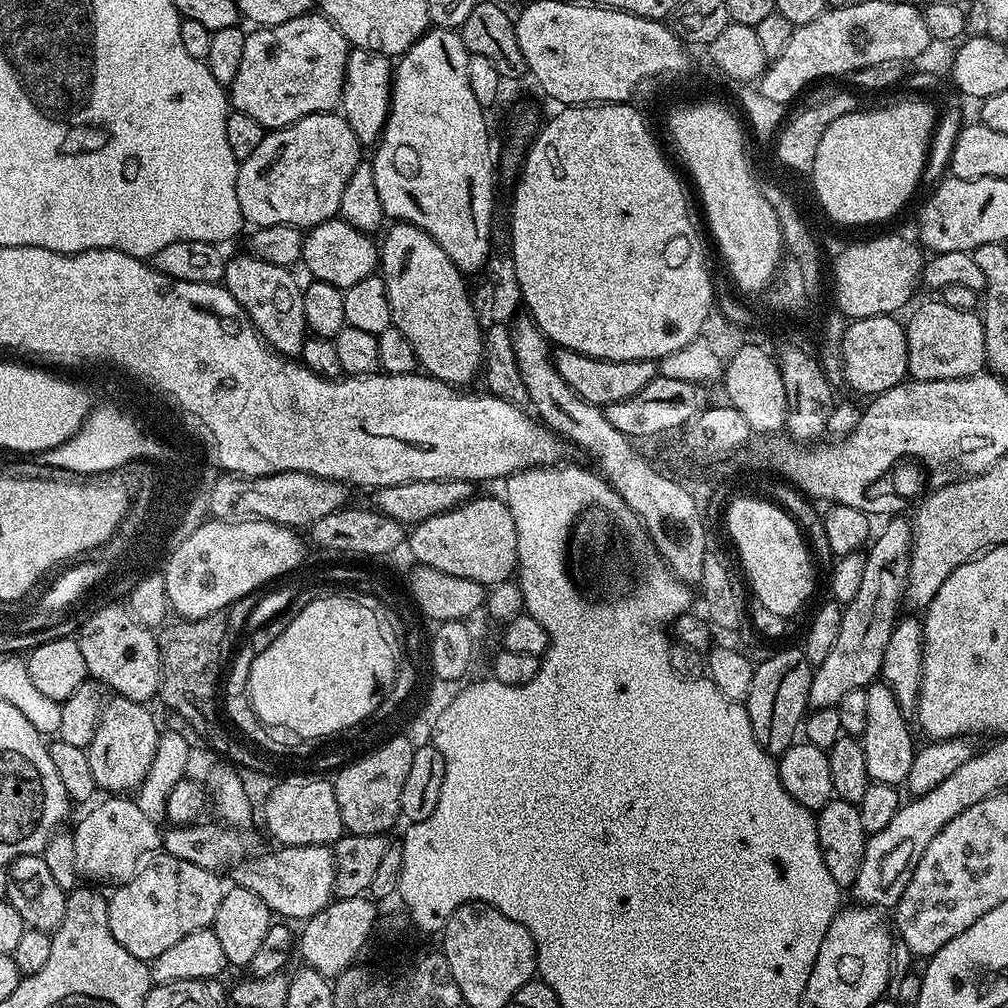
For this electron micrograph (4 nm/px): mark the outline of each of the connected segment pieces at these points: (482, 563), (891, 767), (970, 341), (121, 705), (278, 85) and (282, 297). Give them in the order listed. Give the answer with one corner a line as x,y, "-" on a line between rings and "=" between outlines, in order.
480,496
440,512
436,516
426,518
421,524
411,529
406,540
406,548
412,551
416,564
425,564
434,570
442,570
442,574
454,574
458,578
470,578
474,582
491,586
509,579
517,571
516,563
516,531
514,518
510,518
510,510
503,499
492,496
=
873,682
864,689
866,694
866,730
859,737
862,750
866,754
866,774
874,784
903,785
910,774
910,762
914,762
917,745
912,744
912,734
908,730
909,717
900,708
894,690
883,682
=
943,299
928,300
912,312
912,317
904,324
906,334
906,358
908,359
908,376
914,380
953,380
963,376
974,376
983,373
986,368
984,355
984,322
975,311
954,310
946,306
=
113,695
105,703
94,738
86,750
97,789
105,788
108,794
132,794
144,783
162,735
161,729
156,729
155,718
146,709
144,704
127,700
125,696
=
305,14
294,18
290,22
275,24
273,28
257,27
255,30
252,30
252,32
249,31
246,35
246,51
242,53
242,63
238,66
238,78
234,78
234,82
230,85
231,107
242,114
250,114
250,118
256,119
265,130
284,128
288,124
298,122
310,114
331,112
339,109
344,99
344,75
346,74
346,62
348,61
349,51
350,45
347,38
344,37
344,35
333,26
332,21
323,14
=
245,254
236,256
224,265
224,289
246,310
252,325
258,330
269,348
282,356
299,357
306,337
309,335
306,310
302,310
304,288
292,277
292,268
274,266
274,262
262,262
262,258

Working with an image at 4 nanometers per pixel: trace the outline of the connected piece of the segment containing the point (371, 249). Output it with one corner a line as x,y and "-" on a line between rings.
333,218
314,224
307,229
304,237
303,267
308,267
312,280
330,282
330,286
346,289
354,286
354,282
362,282
362,278
373,275
378,268
378,244
369,233
350,226
339,218

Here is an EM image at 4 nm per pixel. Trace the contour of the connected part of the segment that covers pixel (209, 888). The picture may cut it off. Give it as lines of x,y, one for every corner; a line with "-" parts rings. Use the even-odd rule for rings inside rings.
161,855
146,866
142,874
138,874
133,881
126,882
111,893
108,901
108,921
114,938
122,942
122,946
126,946
126,950
130,950
134,958
145,962
158,958
158,954
163,954
168,947
174,946
174,942
186,938
186,934
211,925
214,914
218,914
218,902
222,902
226,891
226,884
220,879
217,873
202,866
194,866
194,862
182,862
182,858

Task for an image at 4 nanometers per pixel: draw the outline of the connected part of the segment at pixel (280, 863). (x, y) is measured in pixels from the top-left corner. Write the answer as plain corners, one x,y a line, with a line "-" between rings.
329,845
322,846
283,846
275,849
269,856
245,858
230,869
231,883
237,888
254,890
262,902
277,917
285,921
303,922
322,911
332,903
336,887
334,886
334,854

